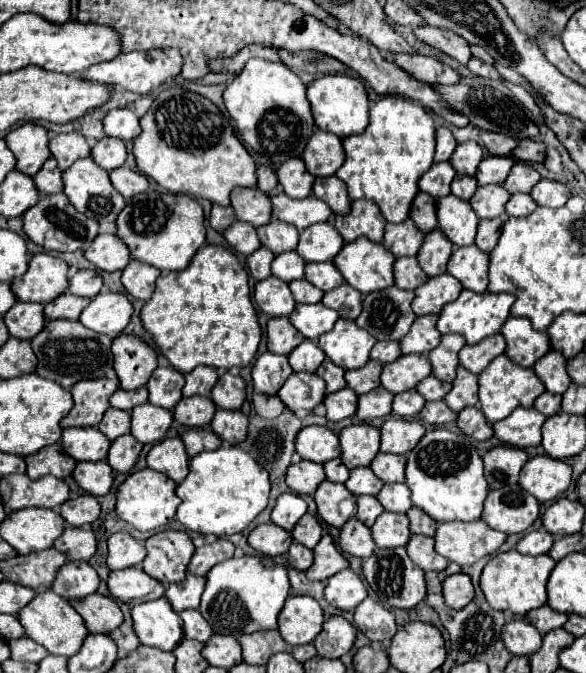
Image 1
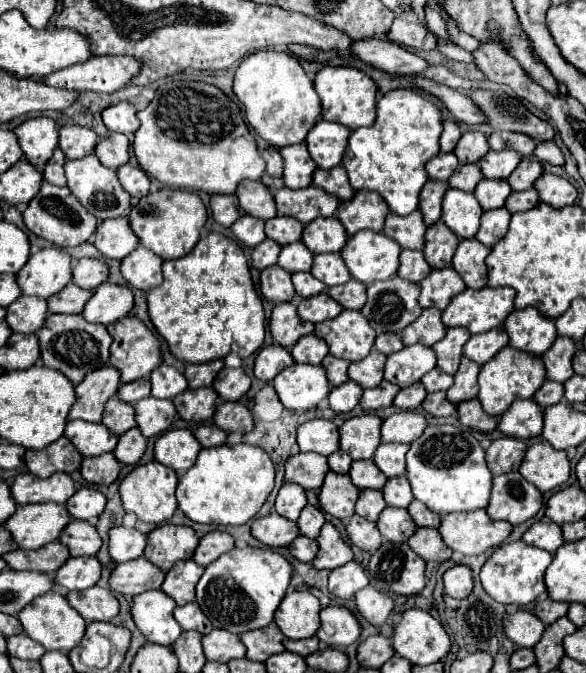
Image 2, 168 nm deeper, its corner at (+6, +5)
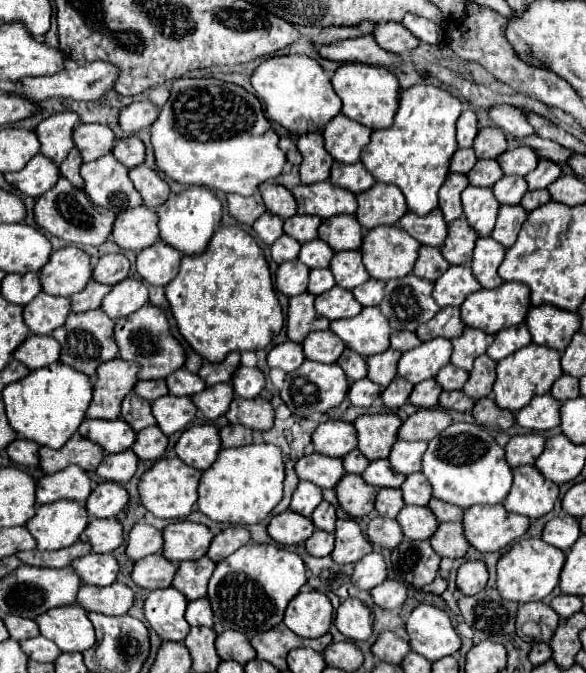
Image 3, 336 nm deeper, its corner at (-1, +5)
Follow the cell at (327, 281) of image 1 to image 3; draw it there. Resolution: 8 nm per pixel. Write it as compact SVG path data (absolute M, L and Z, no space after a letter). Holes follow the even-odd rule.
M359 250L337 252L331 258L329 270L331 270L333 278L335 278L335 284L339 284L345 290L353 290L355 286L361 286L363 282L369 280L369 274L363 270Z

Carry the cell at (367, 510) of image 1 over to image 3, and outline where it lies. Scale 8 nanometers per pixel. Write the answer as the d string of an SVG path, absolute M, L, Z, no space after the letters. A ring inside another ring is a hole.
M381 488L377 492L375 510L377 510L379 516L395 518L403 506L405 506L405 502L401 498L401 490L397 490L397 488Z

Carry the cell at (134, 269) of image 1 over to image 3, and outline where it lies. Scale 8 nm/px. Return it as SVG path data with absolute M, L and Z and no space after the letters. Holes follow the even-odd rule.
M157 240L157 244L137 254L137 272L147 284L165 286L177 276L179 262L181 254L173 246L167 246L165 242Z

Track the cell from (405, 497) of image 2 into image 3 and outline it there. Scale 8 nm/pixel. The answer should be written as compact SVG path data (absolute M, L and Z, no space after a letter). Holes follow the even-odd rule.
M421 472L409 474L407 480L401 486L403 492L403 500L405 504L413 504L413 506L425 506L431 500L431 486L427 482L427 478L423 478Z

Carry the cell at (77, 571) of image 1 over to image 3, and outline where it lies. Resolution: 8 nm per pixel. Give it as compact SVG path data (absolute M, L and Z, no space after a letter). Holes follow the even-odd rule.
M91 552L87 556L77 558L71 566L81 578L81 582L91 586L109 586L115 582L115 576L119 572L119 564L113 558L113 554Z

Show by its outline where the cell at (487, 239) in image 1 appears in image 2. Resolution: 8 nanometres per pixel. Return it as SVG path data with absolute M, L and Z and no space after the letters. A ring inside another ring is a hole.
M506 208L484 212L482 214L482 224L480 224L480 230L478 230L476 238L486 246L494 246L508 232L510 218L512 218L512 214Z

